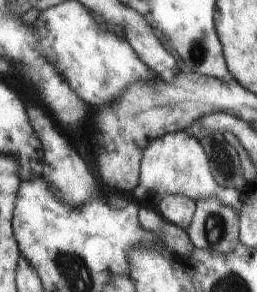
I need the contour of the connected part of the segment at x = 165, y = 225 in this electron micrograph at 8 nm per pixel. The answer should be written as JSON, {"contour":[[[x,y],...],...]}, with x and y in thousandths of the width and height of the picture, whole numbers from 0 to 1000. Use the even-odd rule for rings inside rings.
{"contour":[[[549,702],[549,764],[603,791],[603,798],[626,798],[626,812],[650,825],[650,839],[665,839],[681,853],[689,873],[712,873],[728,880],[735,860],[751,860],[751,832],[735,818],[735,798],[704,777],[704,771],[681,771],[665,757],[650,757],[611,716],[595,709],[556,709]]]}

